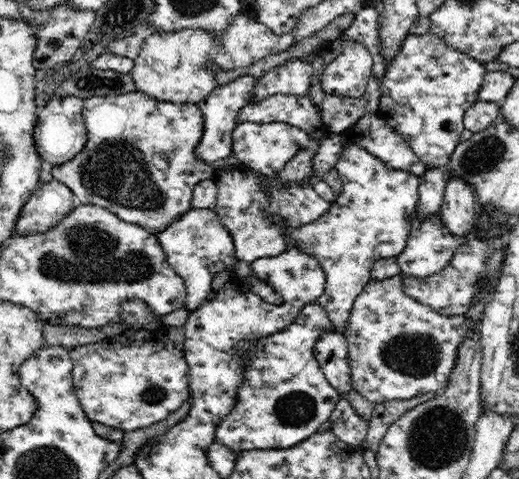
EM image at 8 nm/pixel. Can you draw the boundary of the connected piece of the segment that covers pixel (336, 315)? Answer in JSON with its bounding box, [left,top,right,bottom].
[273,143,420,333]

